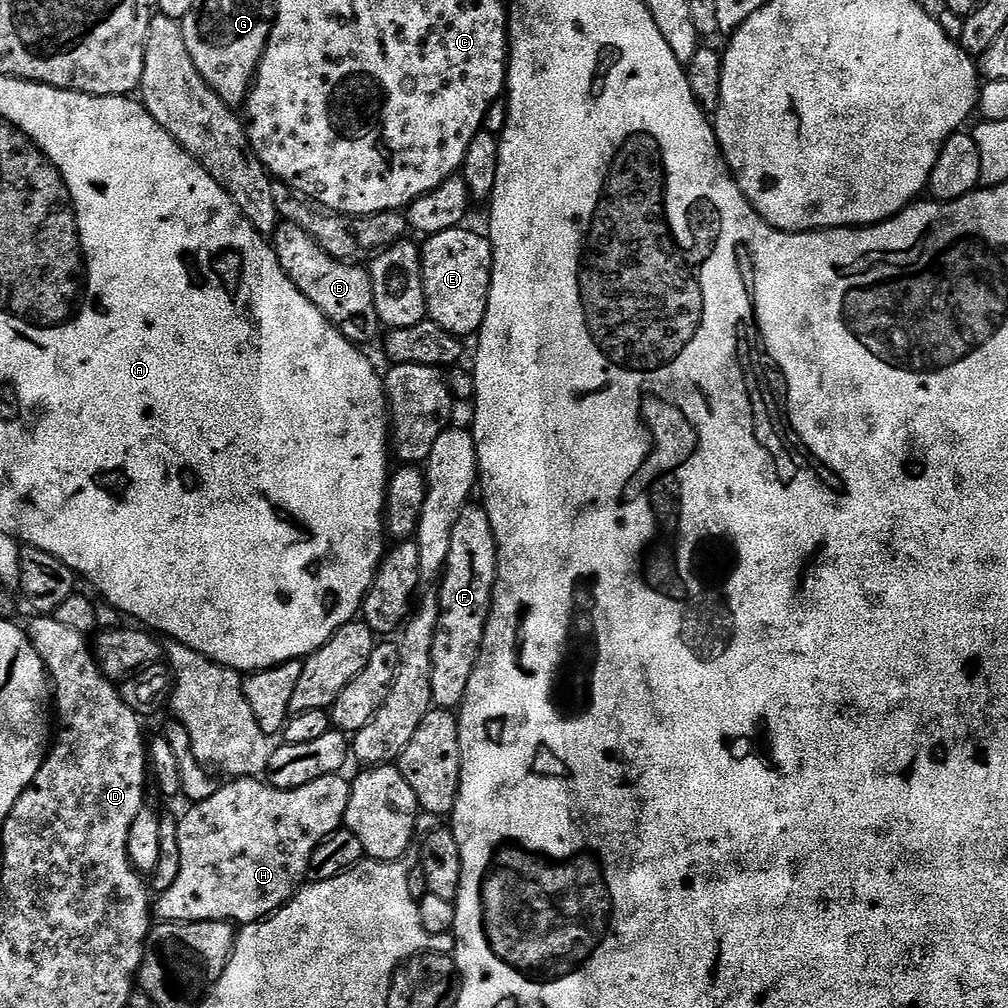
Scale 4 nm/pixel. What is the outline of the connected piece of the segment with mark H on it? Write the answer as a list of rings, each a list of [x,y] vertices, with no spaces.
[[[340,774],[318,778],[318,782],[294,790],[278,790],[260,778],[232,778],[221,783],[206,802],[192,804],[176,825],[180,851],[178,879],[170,890],[159,893],[160,901],[157,899],[154,904],[155,915],[164,922],[193,924],[227,920],[240,926],[268,919],[305,883],[310,858],[317,846],[327,836],[341,831],[352,789],[344,778]]]

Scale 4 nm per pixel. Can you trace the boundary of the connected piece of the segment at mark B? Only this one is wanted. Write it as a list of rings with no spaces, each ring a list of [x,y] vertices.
[[[287,222],[277,223],[274,233],[274,247],[276,257],[284,273],[322,310],[322,314],[331,324],[336,325],[350,343],[365,346],[376,335],[382,332],[382,325],[378,318],[378,310],[374,310],[374,290],[368,277],[367,267],[356,262],[335,260],[306,230],[296,224]]]

